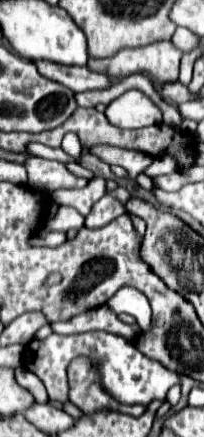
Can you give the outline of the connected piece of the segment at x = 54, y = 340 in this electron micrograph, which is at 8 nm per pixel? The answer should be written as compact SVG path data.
M83 332L83 334L73 334L73 336L51 334L47 340L41 340L41 342L35 340L35 342L31 342L31 346L27 346L25 368L41 378L51 402L65 402L67 390L69 390L65 366L69 366L69 362L77 356L87 356L95 362L95 366L101 374L103 388L121 404L147 406L151 400L165 400L169 388L179 384L177 374L165 370L159 362L145 358L133 346L133 342L129 342L121 336L109 334L109 332Z

